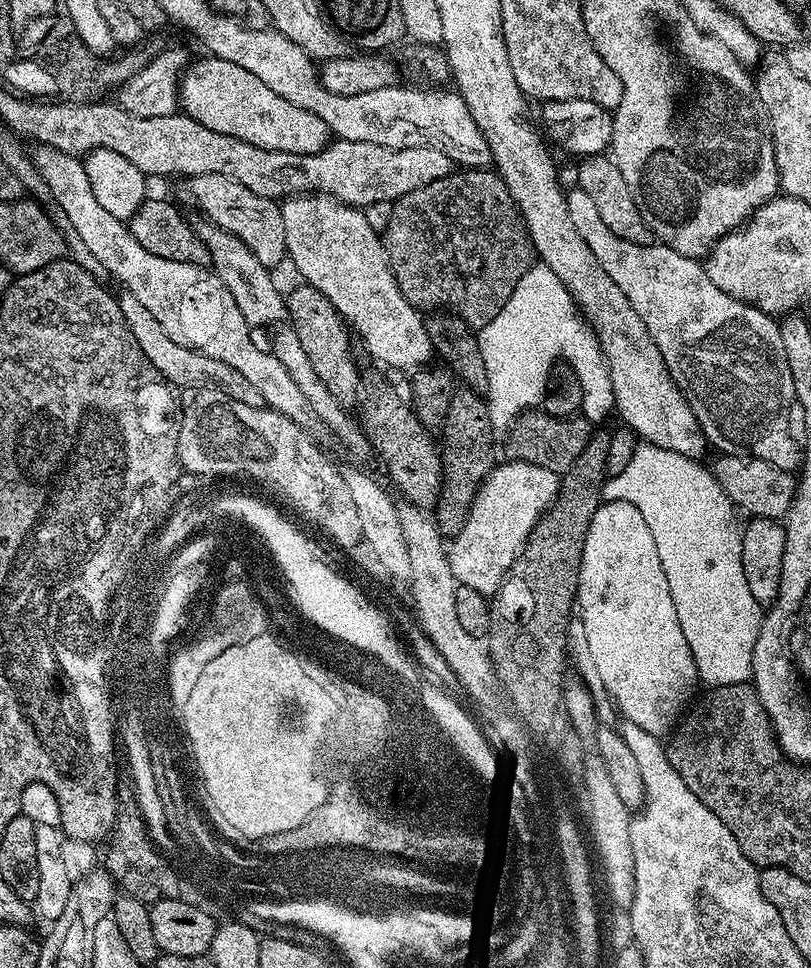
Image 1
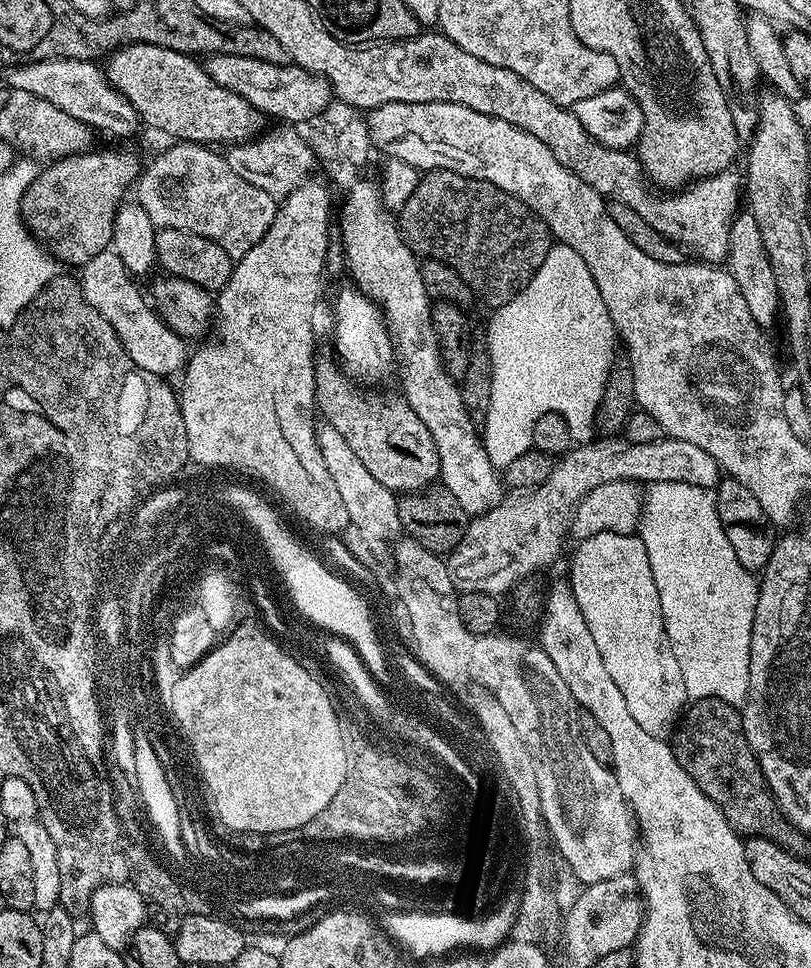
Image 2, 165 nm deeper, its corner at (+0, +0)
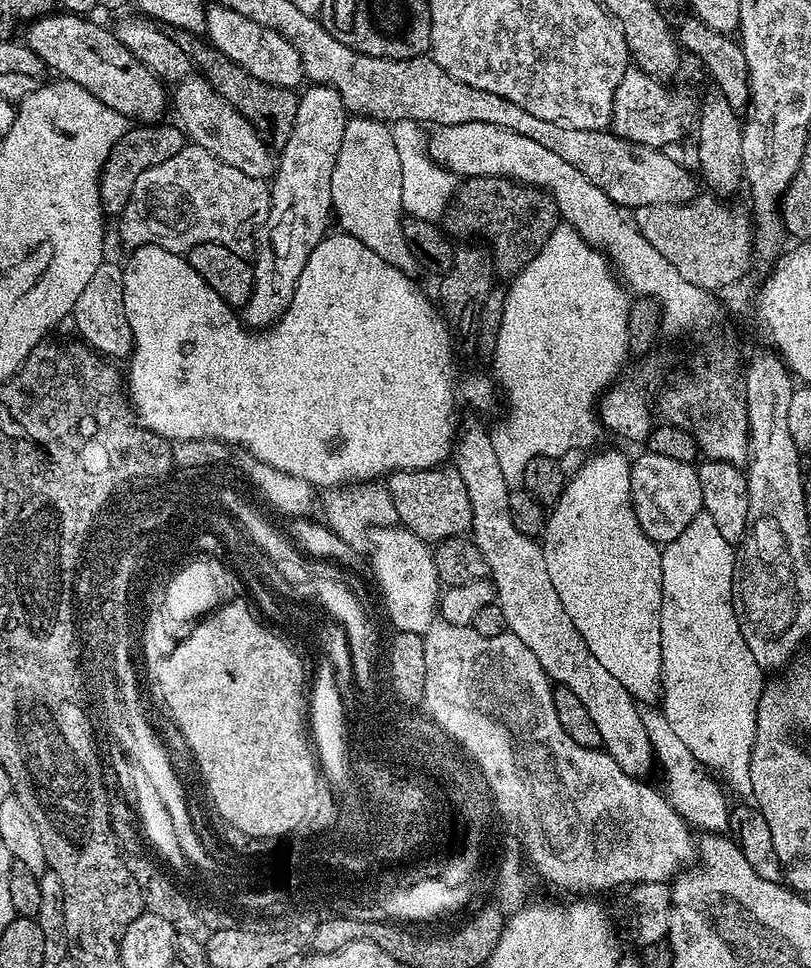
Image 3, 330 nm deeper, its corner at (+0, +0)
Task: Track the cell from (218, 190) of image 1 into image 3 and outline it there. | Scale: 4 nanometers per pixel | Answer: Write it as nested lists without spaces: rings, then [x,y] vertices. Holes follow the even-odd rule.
[[[188,142],[174,158],[166,158],[166,162],[158,162],[158,166],[150,166],[138,174],[138,182],[134,182],[134,190],[130,190],[130,198],[118,217],[120,236],[129,249],[153,244],[187,254],[202,242],[218,242],[234,250],[234,254],[248,258],[258,247],[257,236],[264,227],[271,205],[272,193],[263,179],[250,178],[250,174],[242,174],[242,170],[234,170],[234,166],[226,166],[226,162],[214,158],[210,150]]]

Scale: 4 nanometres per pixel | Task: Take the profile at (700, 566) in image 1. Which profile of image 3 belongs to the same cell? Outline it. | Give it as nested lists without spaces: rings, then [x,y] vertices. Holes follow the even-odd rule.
[[[705,511],[698,513],[694,518],[694,522],[690,522],[690,526],[686,526],[686,530],[682,530],[682,534],[678,534],[678,538],[674,538],[674,542],[663,545],[662,610],[660,611],[662,711],[671,729],[678,734],[679,738],[682,738],[684,745],[694,754],[698,762],[719,777],[724,776],[722,780],[729,793],[737,792],[740,798],[748,798],[752,794],[752,787],[750,786],[750,758],[752,757],[754,734],[756,733],[756,715],[758,714],[760,695],[766,683],[766,672],[765,669],[758,666],[758,662],[754,662],[754,654],[750,654],[750,646],[746,646],[746,642],[742,638],[742,630],[738,626],[738,618],[732,605],[732,579],[736,569],[736,554],[737,549],[730,542],[726,542],[726,538],[722,538],[718,526],[714,526],[714,518],[710,518],[710,514]]]

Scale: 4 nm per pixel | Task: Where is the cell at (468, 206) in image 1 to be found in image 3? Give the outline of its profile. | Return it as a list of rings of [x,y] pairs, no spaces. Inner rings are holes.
[[[470,176],[463,181],[454,203],[443,217],[442,227],[449,237],[464,236],[460,238],[475,238],[483,242],[492,253],[492,263],[497,273],[504,275],[505,272],[505,277],[511,278],[535,258],[538,250],[542,250],[542,246],[546,246],[546,238],[554,234],[561,220],[554,198],[549,192],[543,192],[541,188],[509,180],[506,176]]]

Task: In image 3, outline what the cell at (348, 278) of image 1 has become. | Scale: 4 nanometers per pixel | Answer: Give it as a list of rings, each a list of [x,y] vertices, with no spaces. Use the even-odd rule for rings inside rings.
[[[190,74],[179,81],[171,89],[170,104],[173,109],[176,107],[175,119],[191,143],[210,150],[214,158],[226,162],[226,166],[234,166],[234,170],[242,170],[242,174],[250,174],[250,178],[271,178],[276,175],[277,153],[257,132],[255,125],[233,104],[226,102],[222,94],[215,92],[203,75]]]

